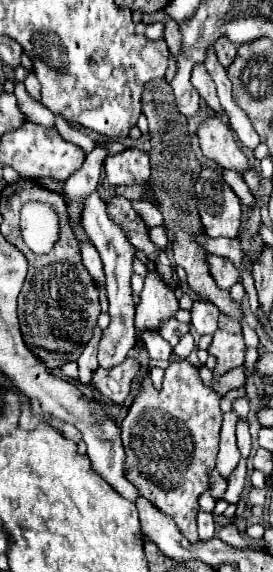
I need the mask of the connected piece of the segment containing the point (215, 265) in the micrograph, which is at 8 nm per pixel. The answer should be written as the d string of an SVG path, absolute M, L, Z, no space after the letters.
M210 255L208 263L210 263L210 273L220 289L230 289L234 283L240 281L240 273L230 259Z

